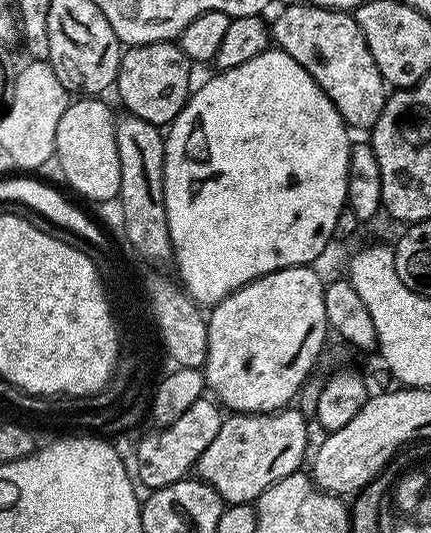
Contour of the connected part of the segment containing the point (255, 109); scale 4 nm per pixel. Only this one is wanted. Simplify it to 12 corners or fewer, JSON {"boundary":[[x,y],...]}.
{"boundary":[[287,52],[165,139],[180,285],[212,308],[316,263],[350,127]]}

